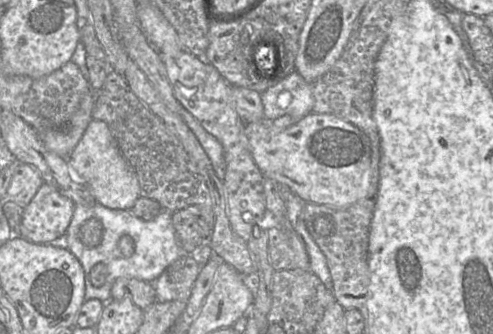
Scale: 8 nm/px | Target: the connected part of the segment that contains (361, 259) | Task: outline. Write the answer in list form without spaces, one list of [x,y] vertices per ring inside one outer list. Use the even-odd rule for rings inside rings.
[[[371,184],[366,198],[345,209],[306,203],[302,218],[314,242],[326,257],[333,282],[333,294],[344,310],[356,309],[362,316],[369,316],[368,267],[369,231],[376,200],[376,185]]]

